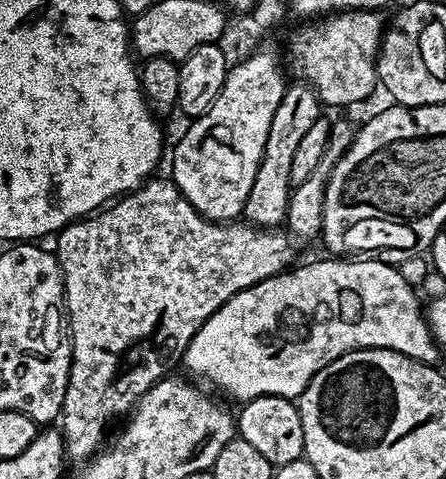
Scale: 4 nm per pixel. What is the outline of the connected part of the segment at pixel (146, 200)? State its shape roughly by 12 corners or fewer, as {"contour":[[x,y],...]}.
{"contour":[[171,179],[55,234],[69,458],[183,358],[287,232]]}

